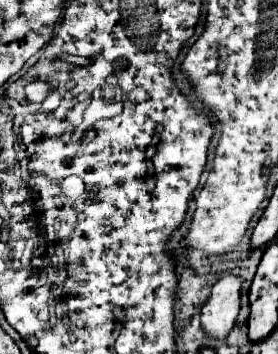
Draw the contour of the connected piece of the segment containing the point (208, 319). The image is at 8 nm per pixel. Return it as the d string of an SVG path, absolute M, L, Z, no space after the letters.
M222 276L202 306L202 328L212 338L224 338L232 330L232 324L240 312L240 276Z

